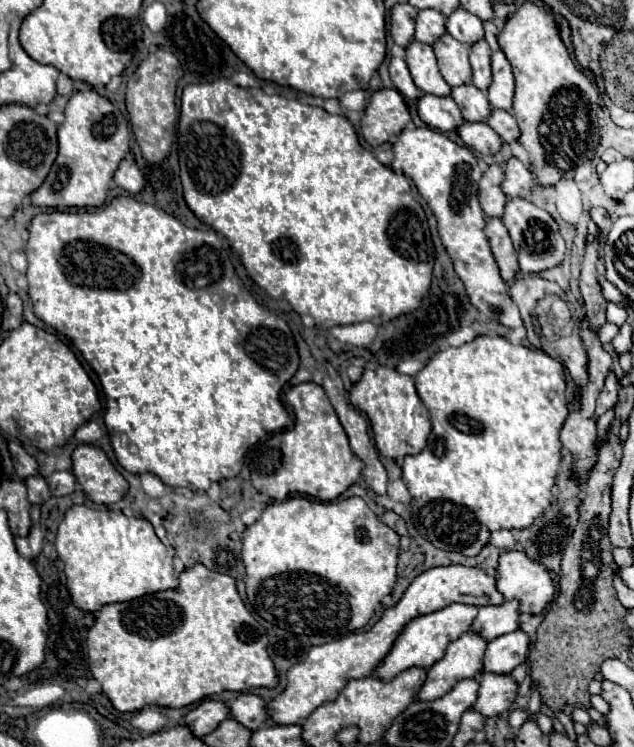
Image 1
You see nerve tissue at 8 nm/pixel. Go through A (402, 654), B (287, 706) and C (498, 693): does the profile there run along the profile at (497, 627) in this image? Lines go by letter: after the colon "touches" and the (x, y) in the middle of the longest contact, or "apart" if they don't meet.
A: touches (474, 618)
B: touches (492, 603)
C: apart

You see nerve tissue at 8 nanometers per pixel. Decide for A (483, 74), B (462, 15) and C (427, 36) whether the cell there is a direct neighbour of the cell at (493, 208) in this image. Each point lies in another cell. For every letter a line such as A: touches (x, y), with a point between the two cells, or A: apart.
A: apart
B: apart
C: apart

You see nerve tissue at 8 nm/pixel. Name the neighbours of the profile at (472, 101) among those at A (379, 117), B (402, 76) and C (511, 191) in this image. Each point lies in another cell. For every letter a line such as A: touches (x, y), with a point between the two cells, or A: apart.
A: apart
B: apart
C: apart

